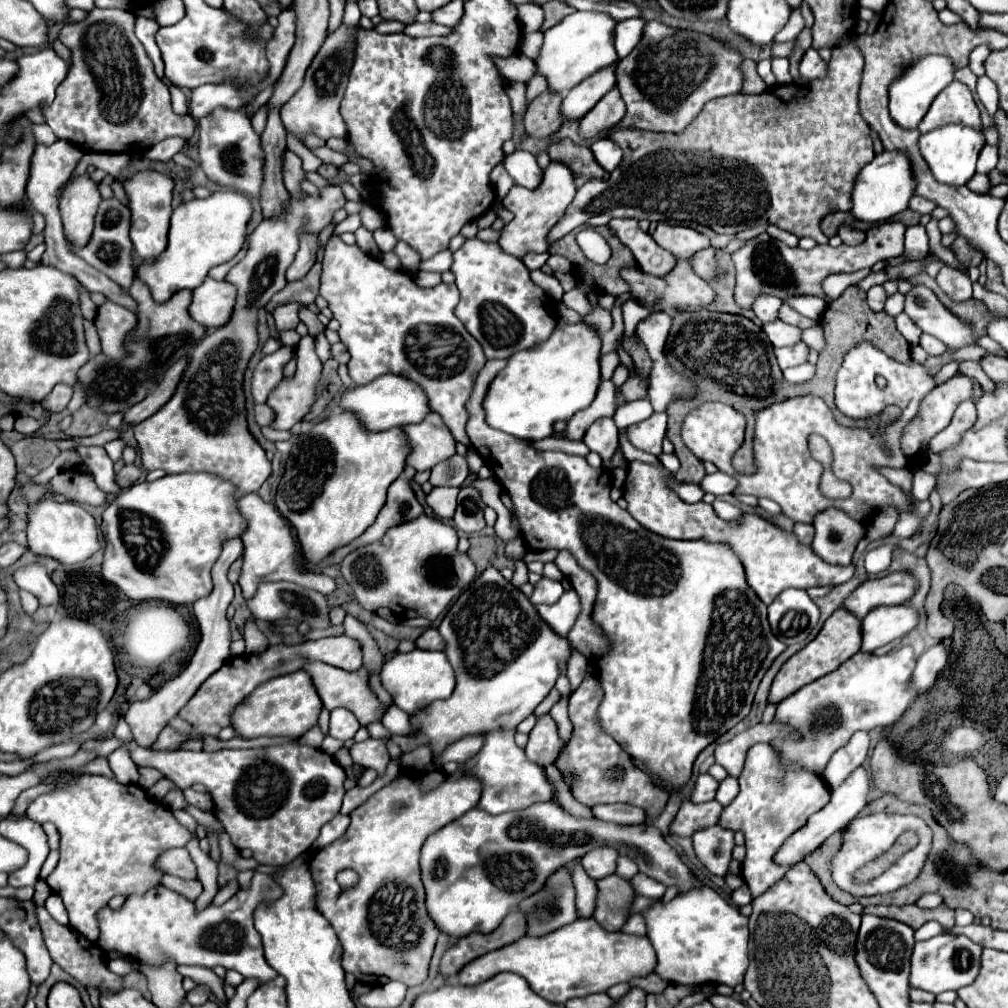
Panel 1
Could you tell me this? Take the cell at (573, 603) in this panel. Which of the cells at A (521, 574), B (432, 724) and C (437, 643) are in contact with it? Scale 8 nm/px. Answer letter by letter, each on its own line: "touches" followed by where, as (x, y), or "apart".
A: apart
B: touches (547, 622)
C: apart

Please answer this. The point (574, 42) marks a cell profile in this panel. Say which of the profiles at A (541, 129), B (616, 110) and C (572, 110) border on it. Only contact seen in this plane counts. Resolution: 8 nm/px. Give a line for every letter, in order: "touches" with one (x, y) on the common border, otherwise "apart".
A: touches (556, 92)
B: apart
C: touches (587, 77)

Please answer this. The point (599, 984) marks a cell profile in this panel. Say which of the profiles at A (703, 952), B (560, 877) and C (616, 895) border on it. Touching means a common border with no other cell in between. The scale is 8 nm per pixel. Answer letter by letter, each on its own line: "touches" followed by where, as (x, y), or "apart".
A: touches (654, 951)
B: touches (553, 930)
C: touches (603, 927)

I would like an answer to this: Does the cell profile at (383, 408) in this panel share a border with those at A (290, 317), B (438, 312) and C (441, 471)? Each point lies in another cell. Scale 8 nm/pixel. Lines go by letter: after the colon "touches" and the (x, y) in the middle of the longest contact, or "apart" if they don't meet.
A: apart
B: touches (405, 377)
C: apart

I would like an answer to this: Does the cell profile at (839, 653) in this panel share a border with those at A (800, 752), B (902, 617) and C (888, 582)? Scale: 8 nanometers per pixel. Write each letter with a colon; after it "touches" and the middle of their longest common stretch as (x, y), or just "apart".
A: touches (819, 677)
B: touches (861, 634)
C: touches (852, 612)

